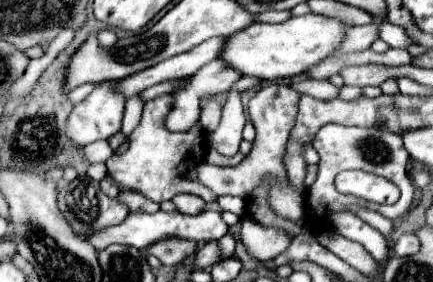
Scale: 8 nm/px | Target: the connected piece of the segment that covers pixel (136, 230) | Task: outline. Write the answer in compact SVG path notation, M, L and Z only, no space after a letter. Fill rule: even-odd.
M156 212L156 214L130 214L120 226L106 228L104 232L98 232L88 240L96 250L104 250L110 244L126 244L134 246L138 250L144 250L160 240L168 238L184 238L184 240L194 240L194 242L208 242L208 240L220 240L229 226L222 220L220 212L202 212L198 216L182 214L182 212Z

